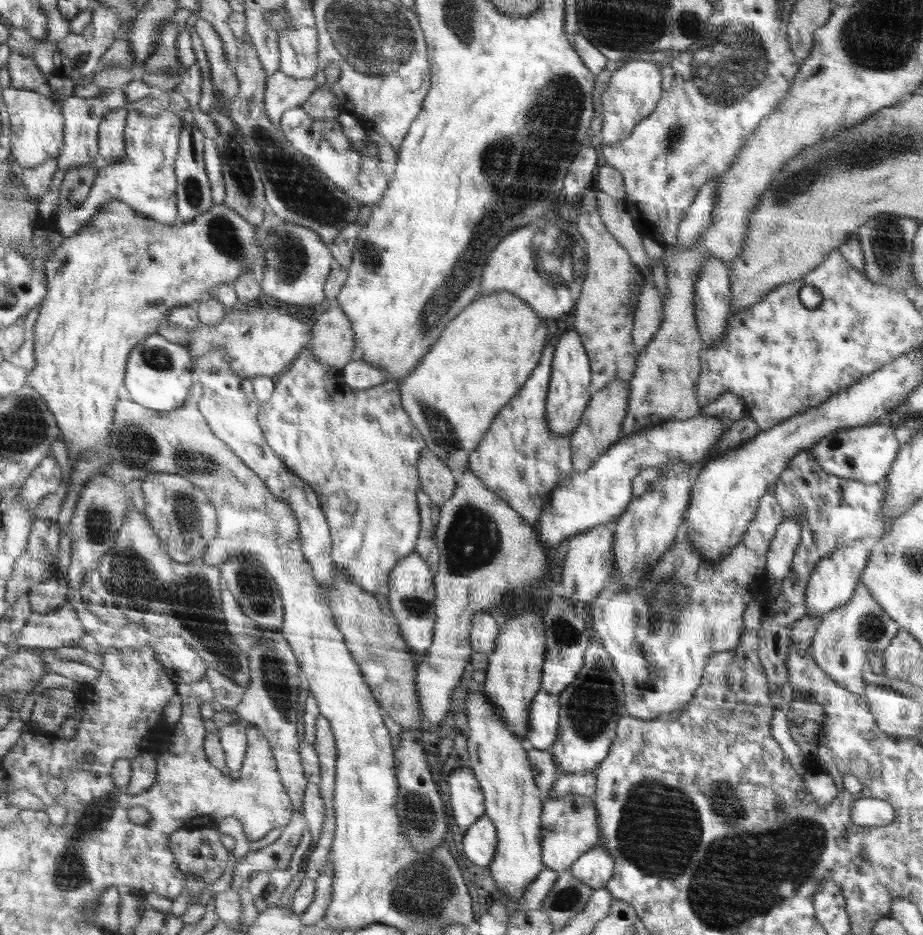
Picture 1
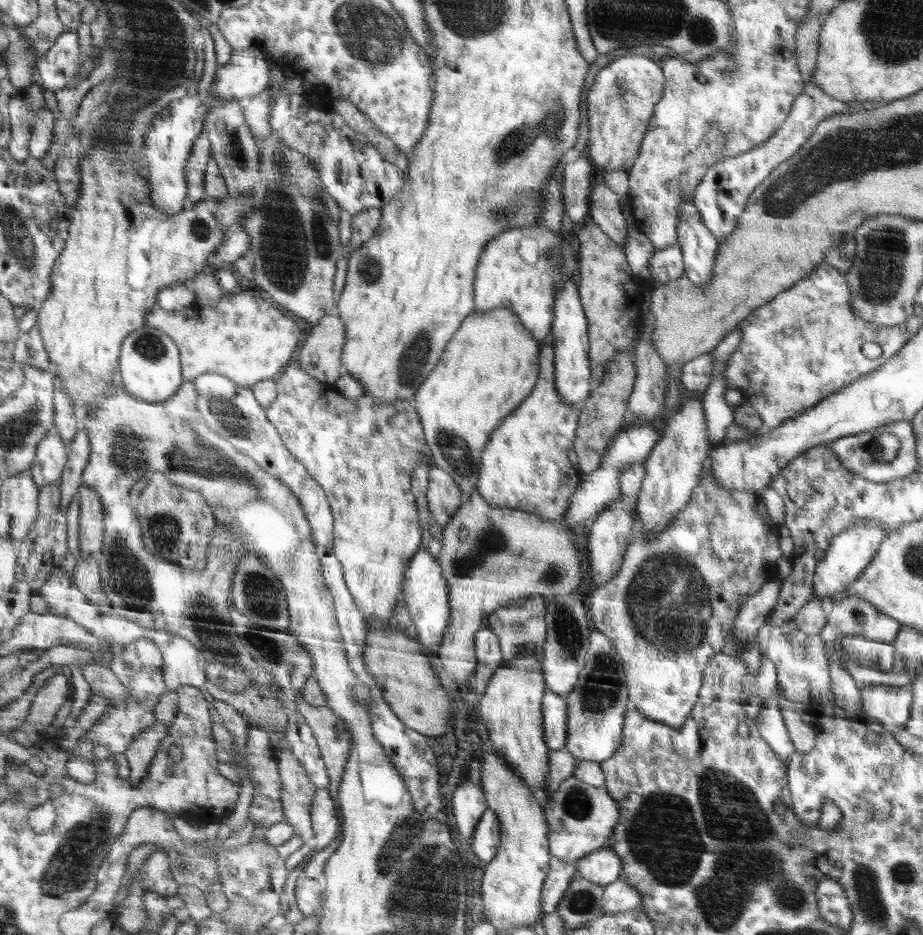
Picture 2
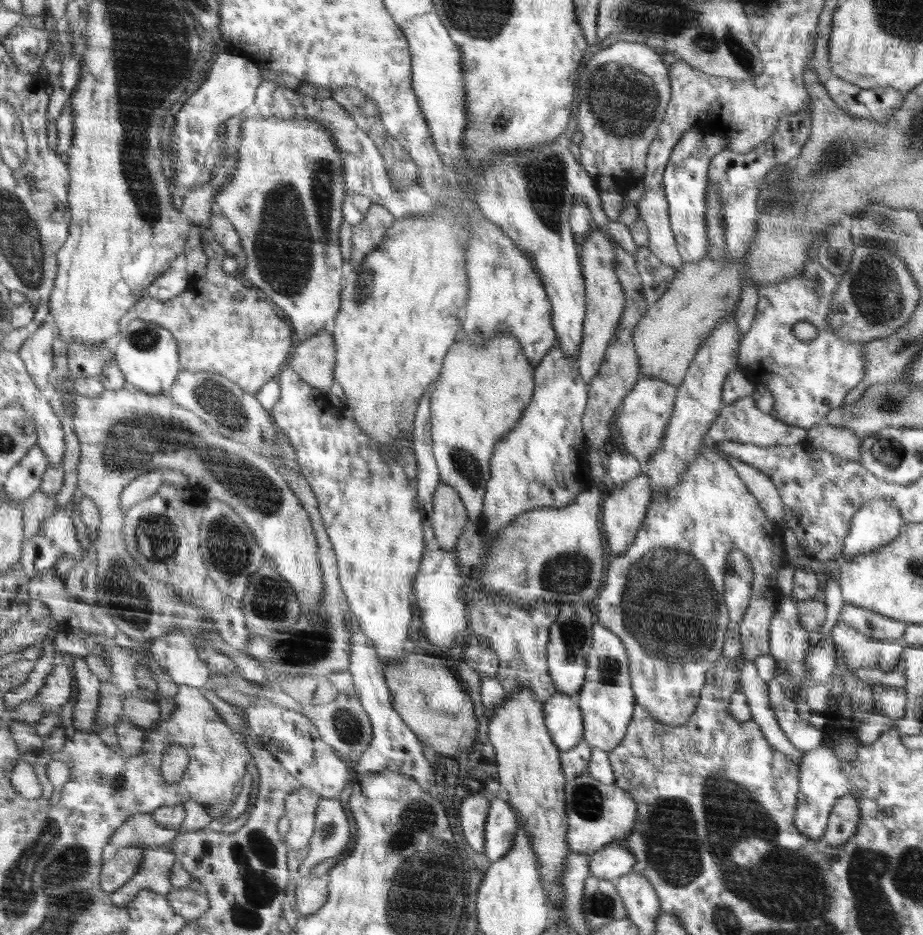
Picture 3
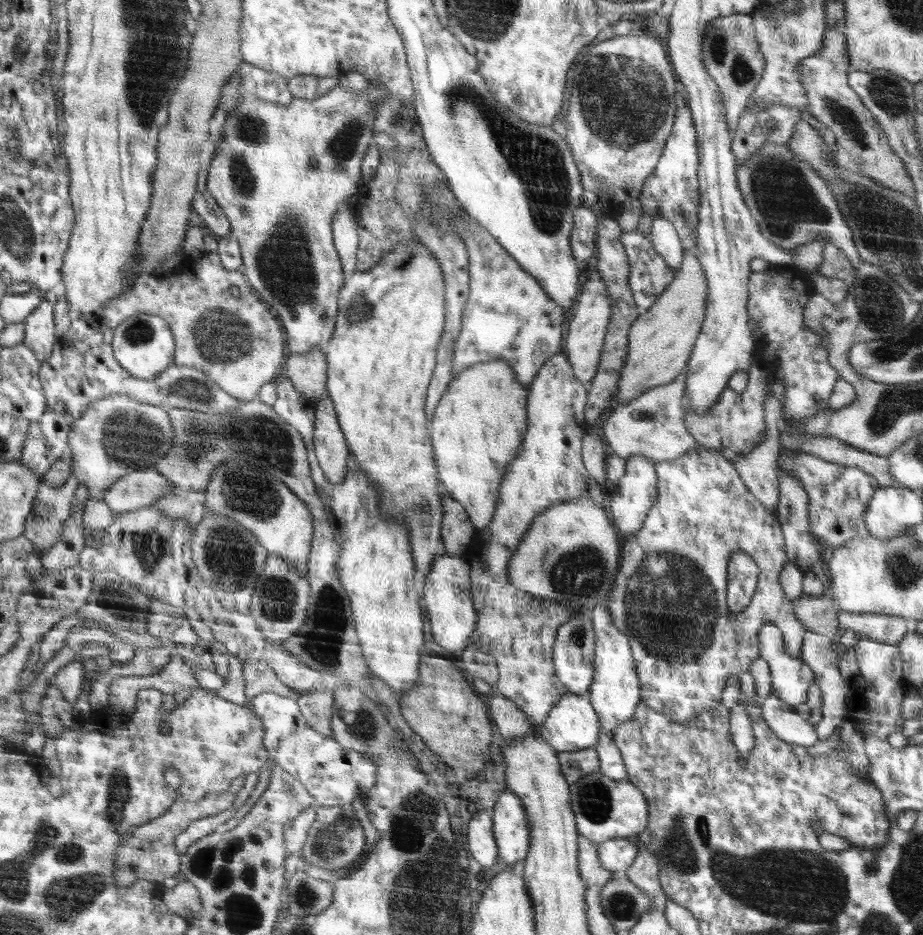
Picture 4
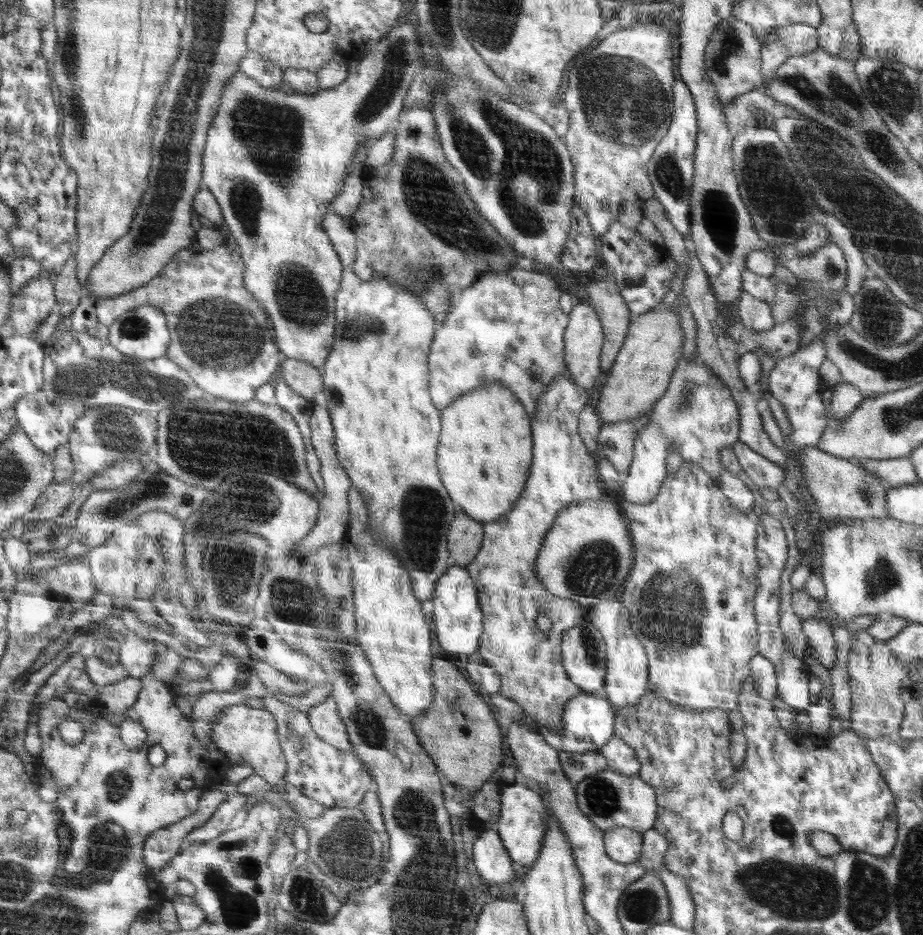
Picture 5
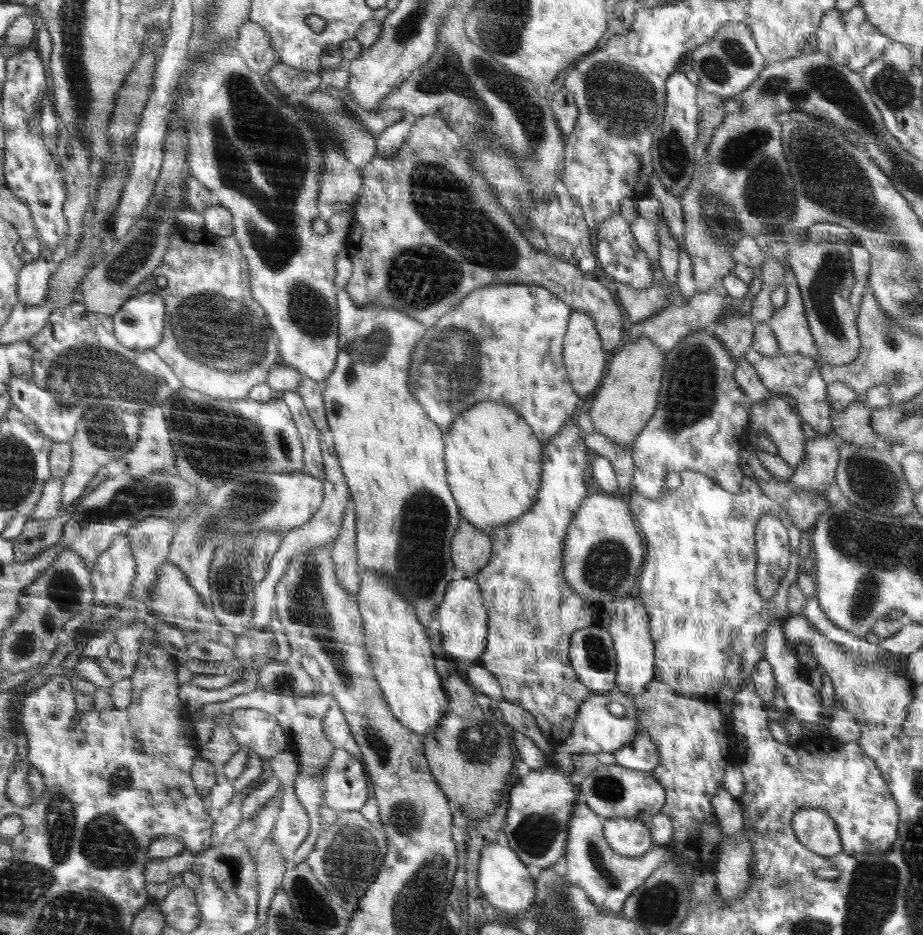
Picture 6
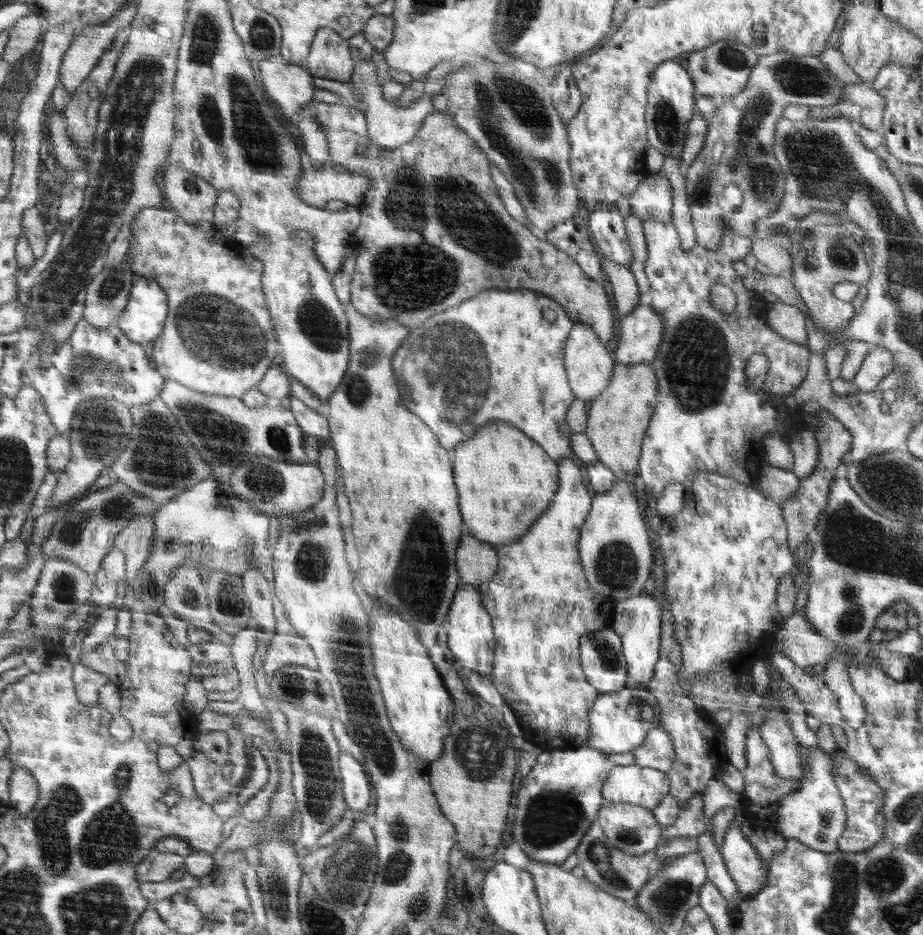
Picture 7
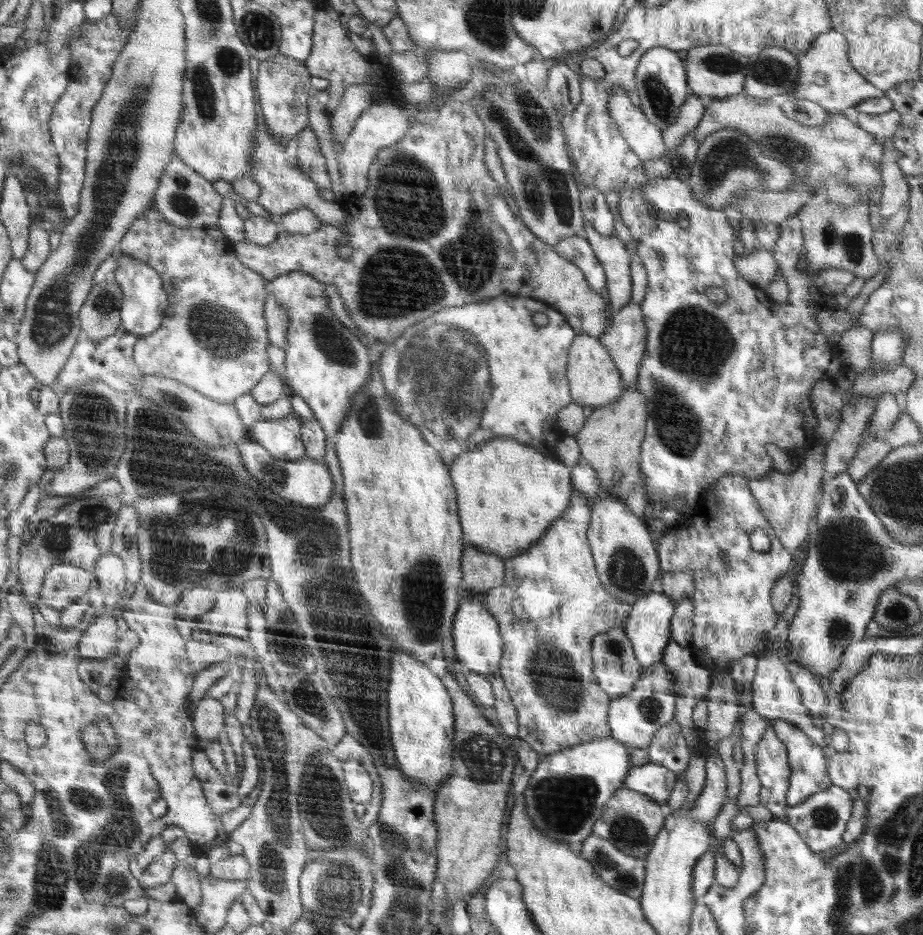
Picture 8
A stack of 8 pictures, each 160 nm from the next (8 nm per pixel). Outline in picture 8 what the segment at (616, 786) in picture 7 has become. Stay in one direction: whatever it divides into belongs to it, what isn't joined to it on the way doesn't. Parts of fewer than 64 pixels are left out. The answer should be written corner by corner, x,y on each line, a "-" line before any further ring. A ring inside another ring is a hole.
647,763
632,768
620,788
646,794
652,801
664,806
677,781
677,774
668,768

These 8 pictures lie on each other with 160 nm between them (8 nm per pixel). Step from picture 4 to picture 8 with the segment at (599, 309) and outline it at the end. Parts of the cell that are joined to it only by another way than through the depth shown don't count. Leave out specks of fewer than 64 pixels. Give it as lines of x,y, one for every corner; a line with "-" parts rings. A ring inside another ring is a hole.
586,333
575,336
572,346
572,366
568,366
568,378
571,379
571,399
574,403
594,408
612,405
622,394
624,386
622,375
611,356
608,356
607,348
604,348
598,337

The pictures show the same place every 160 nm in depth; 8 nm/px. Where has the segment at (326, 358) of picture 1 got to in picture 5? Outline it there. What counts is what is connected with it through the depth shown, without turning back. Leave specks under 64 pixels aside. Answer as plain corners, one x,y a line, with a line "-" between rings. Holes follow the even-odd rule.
289,359
283,363
281,377
298,394
311,401
321,398
323,390
322,370
300,360

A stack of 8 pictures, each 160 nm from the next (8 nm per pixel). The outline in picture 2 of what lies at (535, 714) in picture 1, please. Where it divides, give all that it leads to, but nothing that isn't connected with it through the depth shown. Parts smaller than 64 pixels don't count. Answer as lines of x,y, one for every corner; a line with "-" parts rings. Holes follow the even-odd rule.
547,691
543,695
546,743
551,751
560,750
569,740
569,704
565,695

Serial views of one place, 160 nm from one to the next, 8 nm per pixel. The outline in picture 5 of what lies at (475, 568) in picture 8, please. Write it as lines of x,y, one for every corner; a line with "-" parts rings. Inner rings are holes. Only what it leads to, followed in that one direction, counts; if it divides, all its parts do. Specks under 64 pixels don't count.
458,508
448,537
453,564
465,567
474,560
482,546
482,539
483,523
470,518
462,508

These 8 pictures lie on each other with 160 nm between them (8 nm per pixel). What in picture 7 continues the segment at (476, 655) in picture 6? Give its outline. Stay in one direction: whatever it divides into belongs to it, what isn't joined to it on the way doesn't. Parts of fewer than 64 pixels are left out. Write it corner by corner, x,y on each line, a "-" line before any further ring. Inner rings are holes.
465,584
456,592
448,617
447,637
448,648
458,664
468,666
480,674
491,674
496,648
492,617
482,606
477,586

